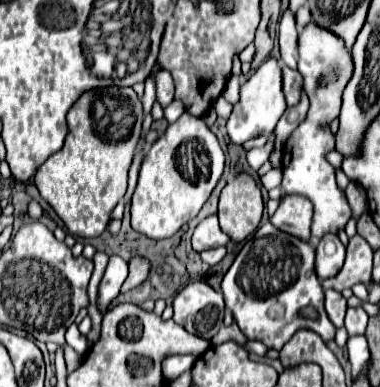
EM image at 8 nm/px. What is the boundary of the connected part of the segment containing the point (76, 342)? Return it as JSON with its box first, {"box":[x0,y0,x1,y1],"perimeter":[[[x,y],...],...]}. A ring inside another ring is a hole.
{"box":[65,325,87,355],"perimeter":[[[71,325],[71,327],[67,329],[67,335],[65,335],[65,337],[67,337],[67,343],[69,343],[79,355],[85,355],[85,351],[87,351],[87,337],[79,333],[77,325]]]}

